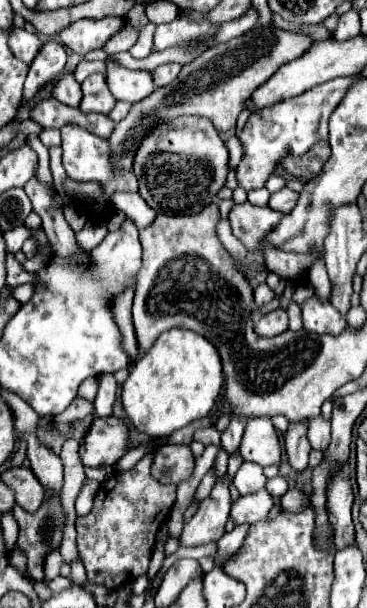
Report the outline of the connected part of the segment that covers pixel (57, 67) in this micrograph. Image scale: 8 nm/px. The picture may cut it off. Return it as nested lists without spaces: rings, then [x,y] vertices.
[[[56,39],[46,41],[40,47],[38,55],[30,63],[30,71],[28,71],[26,85],[24,85],[24,101],[32,99],[42,85],[46,85],[52,77],[62,73],[66,57],[68,55],[66,55],[64,45],[60,41],[56,41]]]

